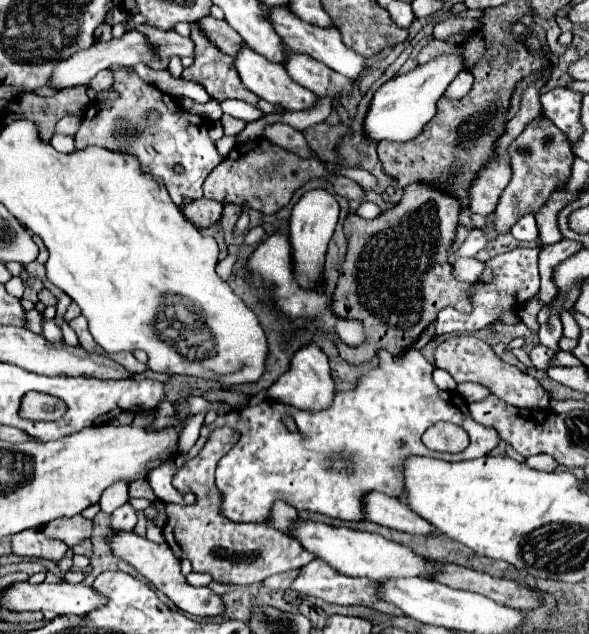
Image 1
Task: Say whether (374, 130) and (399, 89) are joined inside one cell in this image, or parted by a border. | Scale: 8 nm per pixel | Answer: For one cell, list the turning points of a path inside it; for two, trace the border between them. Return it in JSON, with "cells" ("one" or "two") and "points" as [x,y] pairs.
{"cells":"one","points":[[399,111]]}

